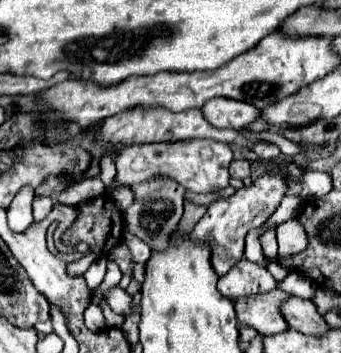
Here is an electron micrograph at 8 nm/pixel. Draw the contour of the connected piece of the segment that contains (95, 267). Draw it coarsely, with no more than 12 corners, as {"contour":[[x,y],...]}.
{"contour":[[98,257],[86,271],[86,283],[96,289],[106,275],[106,257]]}

